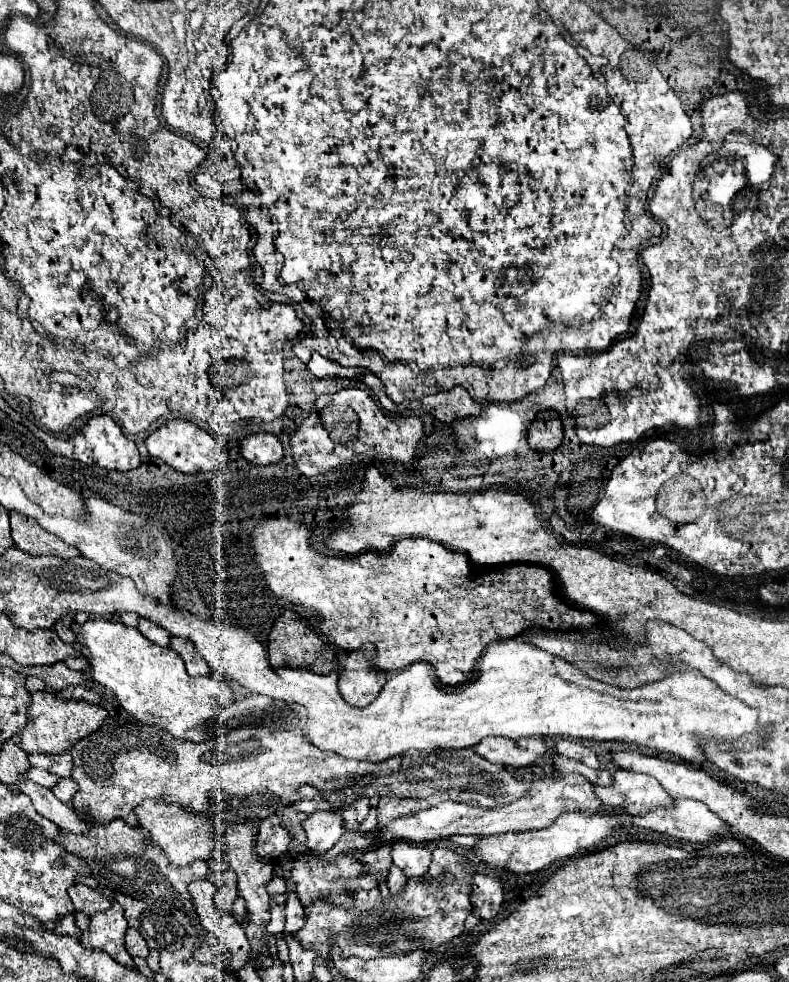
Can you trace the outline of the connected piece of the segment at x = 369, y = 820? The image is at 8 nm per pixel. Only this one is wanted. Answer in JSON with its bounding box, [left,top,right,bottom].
[357,807,377,836]

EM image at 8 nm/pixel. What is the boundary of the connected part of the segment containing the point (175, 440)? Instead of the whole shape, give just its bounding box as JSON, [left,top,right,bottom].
[145,420,229,474]

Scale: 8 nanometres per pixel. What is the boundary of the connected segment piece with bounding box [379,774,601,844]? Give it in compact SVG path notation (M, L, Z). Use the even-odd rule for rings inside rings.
M561 774L559 780L535 780L531 784L529 796L497 810L483 810L475 806L465 806L453 800L439 802L437 806L431 806L429 810L421 810L415 814L401 816L393 820L389 826L381 828L381 842L389 840L407 840L407 842L433 842L441 838L449 838L453 834L477 834L477 836L489 836L489 834L503 834L503 832L517 832L517 830L541 830L547 828L557 816L565 812L589 812L595 814L599 810L599 798L593 792L593 784L587 782L581 774Z

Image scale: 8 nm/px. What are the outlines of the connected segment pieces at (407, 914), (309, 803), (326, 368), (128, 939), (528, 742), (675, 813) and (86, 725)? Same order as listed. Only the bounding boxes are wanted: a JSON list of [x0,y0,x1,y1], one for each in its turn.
[[295,846,473,964],[293,796,333,814],[307,352,361,380],[123,928,149,958],[473,736,547,768],[631,798,727,842],[17,690,107,754]]

